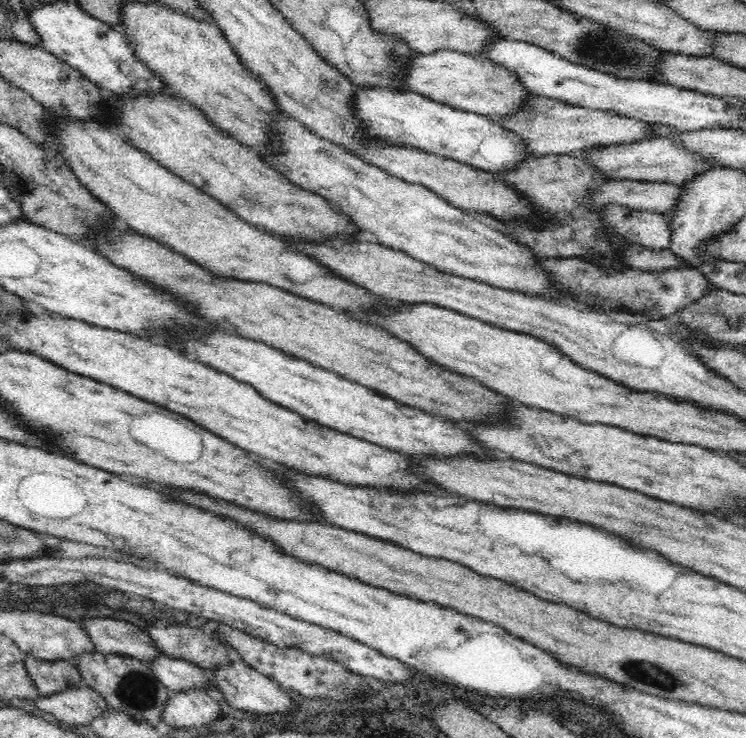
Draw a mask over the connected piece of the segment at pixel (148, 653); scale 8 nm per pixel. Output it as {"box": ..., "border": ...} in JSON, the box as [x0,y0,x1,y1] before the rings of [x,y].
{"box":[80,616,160,662],"border":[[[92,616],[82,620],[80,627],[102,654],[123,655],[143,662],[160,654],[148,633],[128,621]]]}

